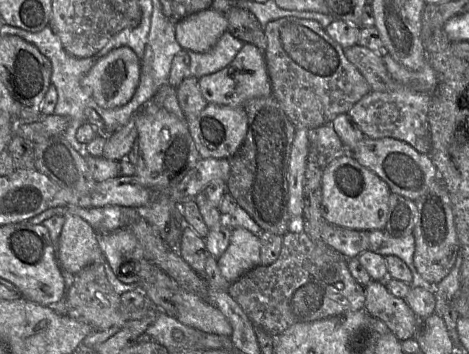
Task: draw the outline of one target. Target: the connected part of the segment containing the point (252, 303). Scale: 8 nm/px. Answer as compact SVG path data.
M288 232L283 236L278 259L268 266L259 265L243 277L230 283L228 290L233 299L256 328L277 337L290 326L312 322L365 308L365 287L360 285L348 269L348 259L325 243L315 243L304 232Z

